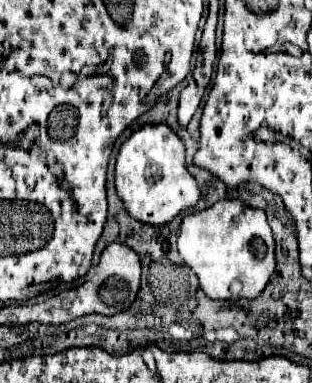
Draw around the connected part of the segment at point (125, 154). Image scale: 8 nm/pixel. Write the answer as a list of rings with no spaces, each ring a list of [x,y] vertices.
[[[149,123],[121,145],[115,167],[115,185],[131,217],[147,225],[169,223],[181,209],[195,207],[201,195],[195,177],[187,171],[185,143],[167,123]]]

